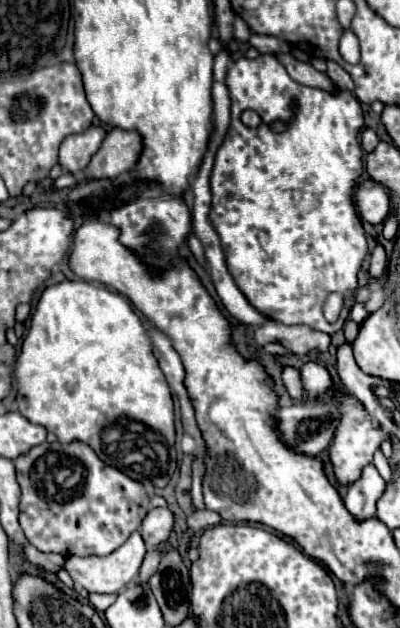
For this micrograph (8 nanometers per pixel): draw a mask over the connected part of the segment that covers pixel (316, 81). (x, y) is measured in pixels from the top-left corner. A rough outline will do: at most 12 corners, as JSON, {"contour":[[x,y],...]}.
{"contour":[[291,53],[277,55],[293,81],[337,93],[339,87],[313,69],[297,61]]}

